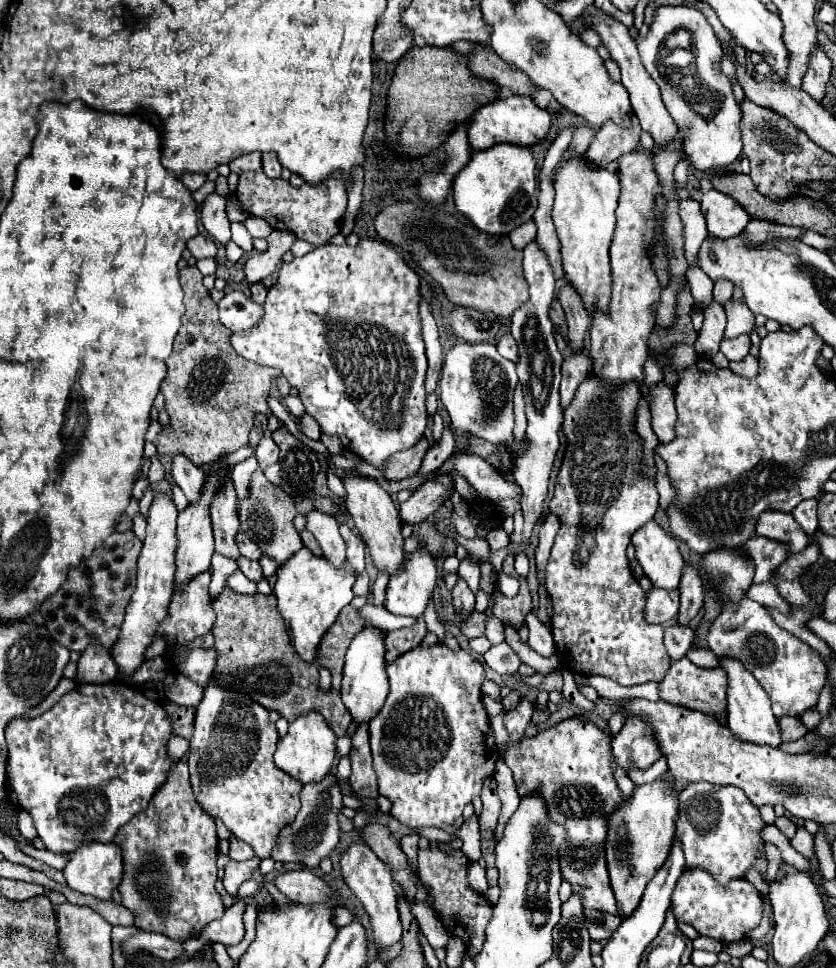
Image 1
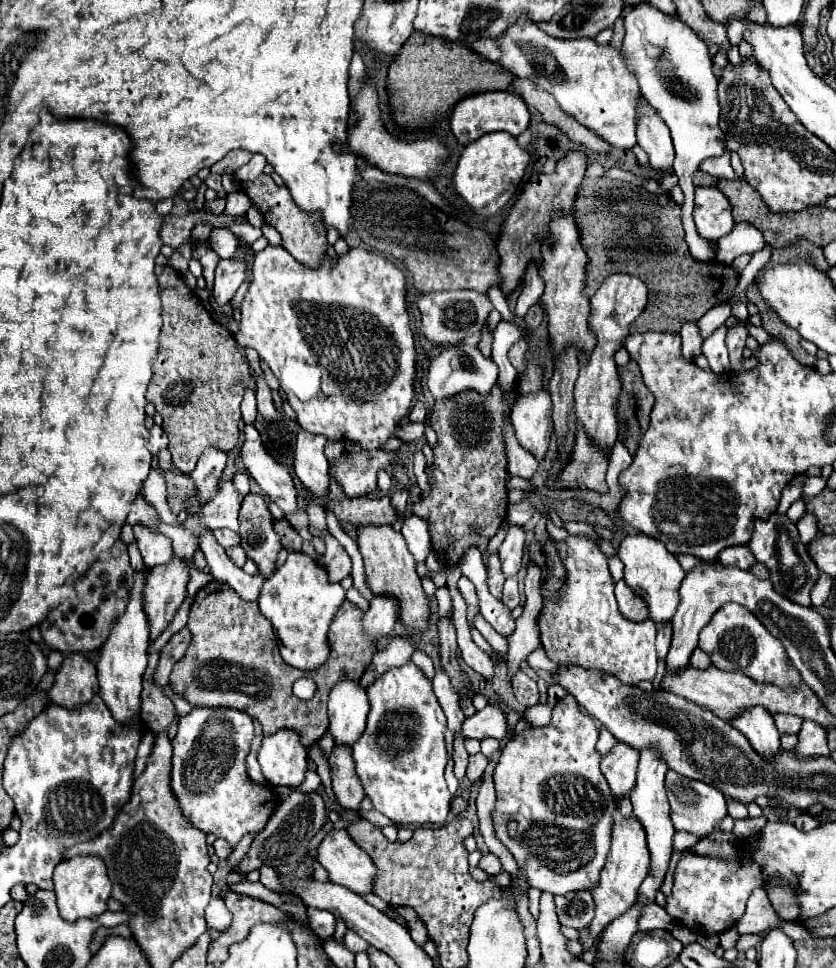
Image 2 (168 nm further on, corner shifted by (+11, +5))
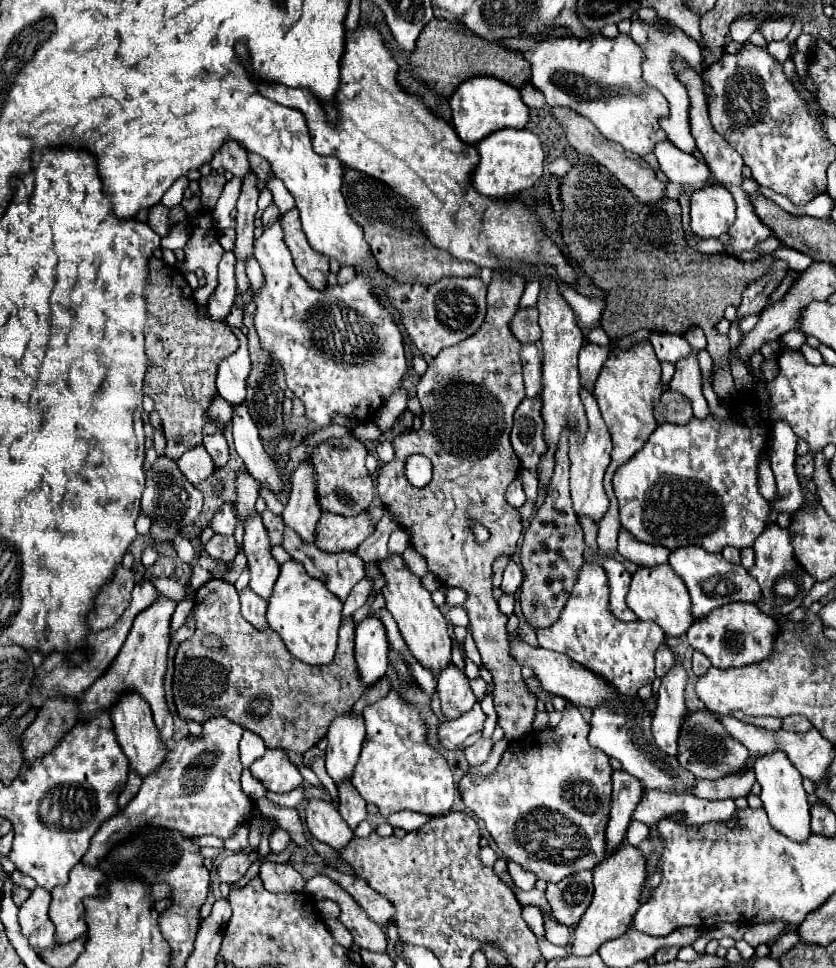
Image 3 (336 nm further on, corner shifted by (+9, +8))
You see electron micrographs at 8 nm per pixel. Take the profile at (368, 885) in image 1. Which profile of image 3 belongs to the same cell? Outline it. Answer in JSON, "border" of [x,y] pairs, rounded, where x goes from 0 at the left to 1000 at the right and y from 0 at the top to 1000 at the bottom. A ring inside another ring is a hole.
{"border":[[[368,826],[366,833],[366,853],[371,862],[383,868],[395,872],[397,876],[411,876],[416,868],[421,868],[421,857],[416,851],[409,847],[404,839],[404,826],[400,829],[388,829],[388,826]]]}

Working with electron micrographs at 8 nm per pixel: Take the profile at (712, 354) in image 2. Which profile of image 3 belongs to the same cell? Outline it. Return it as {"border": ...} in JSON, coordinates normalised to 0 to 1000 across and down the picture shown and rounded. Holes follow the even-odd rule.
{"border":[[[778,343],[778,353],[782,355],[785,368],[789,374],[809,374],[818,366],[825,366],[825,357],[821,355],[818,347],[799,345],[799,343]]]}

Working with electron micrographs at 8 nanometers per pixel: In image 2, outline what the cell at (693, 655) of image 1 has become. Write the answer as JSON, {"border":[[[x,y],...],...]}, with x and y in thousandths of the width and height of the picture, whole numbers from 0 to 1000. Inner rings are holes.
{"border":[[[830,670],[828,679],[825,679],[825,687],[833,691],[844,691],[849,687],[849,679],[840,670]]]}

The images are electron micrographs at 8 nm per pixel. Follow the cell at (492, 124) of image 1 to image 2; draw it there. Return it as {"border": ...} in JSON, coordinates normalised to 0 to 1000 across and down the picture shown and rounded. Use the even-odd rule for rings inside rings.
{"border":[[[589,94],[577,98],[562,98],[543,111],[541,123],[538,123],[541,137],[553,150],[560,150],[589,135],[608,135],[612,142],[620,142],[632,131],[632,127],[634,127],[632,111],[627,102],[615,94]]]}

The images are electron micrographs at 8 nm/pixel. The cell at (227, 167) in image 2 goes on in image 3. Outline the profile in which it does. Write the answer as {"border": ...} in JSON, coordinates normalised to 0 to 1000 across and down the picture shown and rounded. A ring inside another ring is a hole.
{"border":[[[273,145],[268,147],[268,151],[258,157],[258,161],[254,163],[251,171],[256,176],[270,176],[285,184],[294,182],[299,178],[299,167],[297,167],[297,159],[294,155],[280,147],[280,145]]]}

